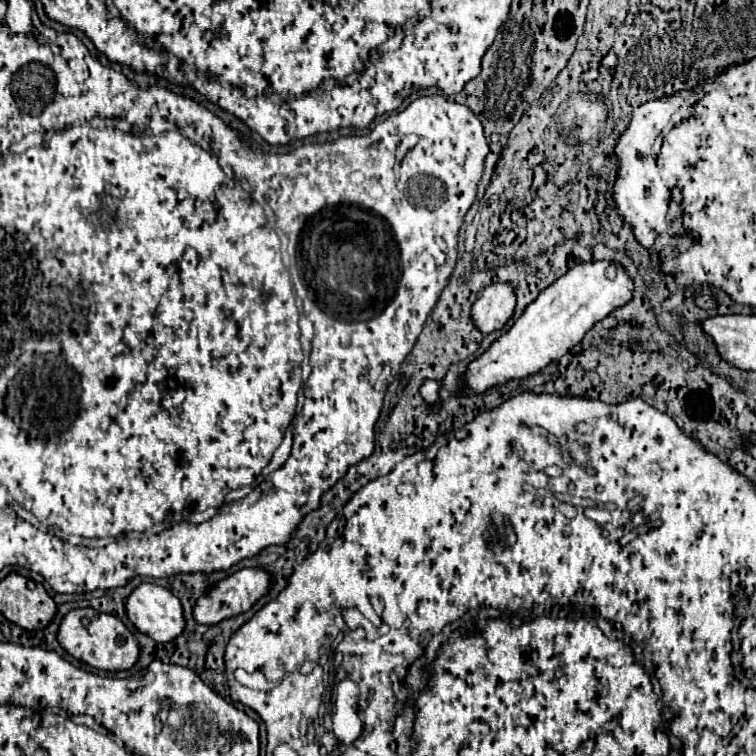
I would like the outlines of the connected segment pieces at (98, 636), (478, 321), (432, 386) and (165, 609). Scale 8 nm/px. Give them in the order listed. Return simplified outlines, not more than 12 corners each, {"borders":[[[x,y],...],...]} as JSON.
{"borders":[[[67,613],[57,635],[75,659],[127,671],[135,635],[113,615]],[[493,283],[479,293],[471,315],[483,335],[513,317],[511,283]],[[425,381],[421,397],[429,407],[441,403],[441,383]],[[141,583],[129,621],[157,643],[185,631],[179,599]]]}

